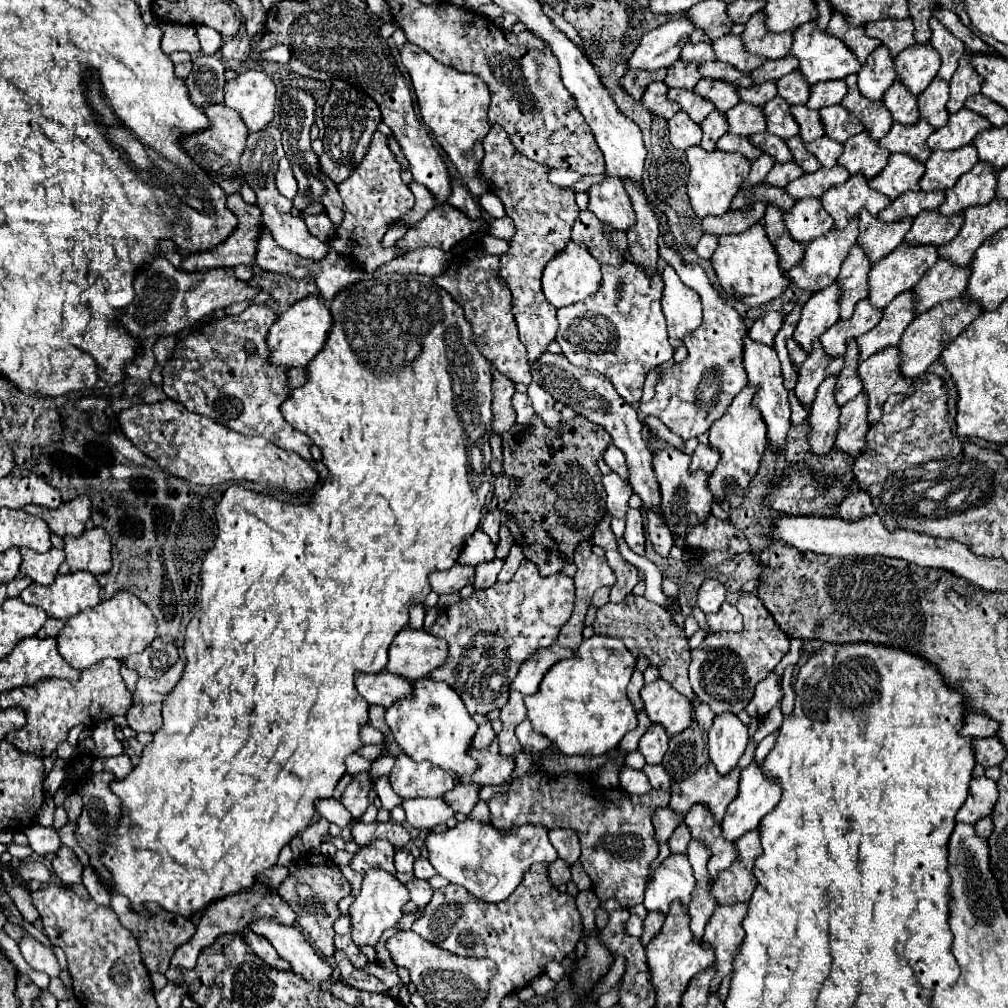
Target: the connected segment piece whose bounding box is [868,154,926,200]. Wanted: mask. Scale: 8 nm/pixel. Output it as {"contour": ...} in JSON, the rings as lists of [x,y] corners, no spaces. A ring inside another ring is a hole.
{"contour":[[[892,154],[888,158],[886,168],[872,178],[868,184],[870,188],[890,196],[892,200],[898,198],[906,190],[920,190],[918,182],[924,176],[924,162],[914,160],[906,154]]]}

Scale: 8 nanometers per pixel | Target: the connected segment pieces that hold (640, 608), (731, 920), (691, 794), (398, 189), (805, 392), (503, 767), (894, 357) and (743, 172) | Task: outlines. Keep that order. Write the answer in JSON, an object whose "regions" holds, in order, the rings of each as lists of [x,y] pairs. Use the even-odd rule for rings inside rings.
{"regions":[[[[630,594],[620,604],[610,602],[602,608],[598,608],[598,616],[596,616],[596,622],[594,622],[594,632],[596,634],[606,634],[606,636],[622,636],[626,648],[632,654],[650,658],[650,664],[660,668],[660,676],[666,682],[670,682],[688,700],[694,698],[694,692],[692,692],[690,682],[688,682],[688,666],[690,666],[688,638],[682,636],[682,632],[676,624],[672,624],[670,614],[662,606],[658,606],[654,602],[648,602],[642,596]]],[[[738,902],[732,906],[718,906],[706,924],[704,944],[712,946],[716,952],[716,976],[712,978],[710,992],[716,992],[722,978],[732,972],[732,960],[744,940],[742,920],[748,912],[748,902]]],[[[708,762],[688,780],[672,782],[670,808],[686,814],[694,804],[706,804],[712,810],[714,820],[722,822],[728,804],[738,796],[738,780],[740,768],[734,768],[730,776],[722,776],[714,764]]],[[[376,131],[362,164],[352,172],[352,176],[346,182],[338,184],[338,192],[344,200],[344,222],[336,230],[336,240],[344,244],[340,252],[344,252],[348,260],[352,260],[370,274],[398,254],[396,248],[382,248],[382,236],[394,222],[398,222],[412,208],[414,202],[414,194],[402,182],[400,170],[400,164],[388,150],[386,136]],[[348,240],[352,242],[352,246],[348,246]]],[[[816,340],[812,344],[812,352],[808,356],[808,360],[800,366],[800,376],[798,376],[798,384],[796,384],[796,396],[802,404],[810,404],[816,396],[816,390],[820,386],[820,382],[830,376],[830,374],[838,374],[842,370],[844,358],[838,356],[826,356],[820,340]]],[[[498,738],[492,740],[488,748],[470,750],[470,756],[478,762],[478,770],[472,776],[460,778],[462,782],[476,782],[480,786],[484,784],[502,784],[510,772],[514,770],[514,760],[512,756],[502,756],[498,748]]],[[[898,346],[880,350],[860,364],[860,378],[864,382],[866,394],[870,396],[868,402],[870,424],[874,424],[882,416],[882,404],[886,402],[888,396],[892,394],[910,396],[914,392],[914,380],[912,378],[906,380],[898,364],[900,364]]],[[[690,146],[686,150],[688,162],[690,162],[690,178],[688,178],[688,196],[690,204],[696,212],[698,218],[706,216],[720,216],[730,208],[732,198],[740,190],[742,182],[746,180],[752,162],[738,154],[738,152],[722,152],[722,150],[712,150],[706,152],[702,146]]]]}

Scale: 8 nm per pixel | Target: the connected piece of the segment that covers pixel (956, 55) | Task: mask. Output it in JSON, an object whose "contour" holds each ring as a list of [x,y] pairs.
{"contour":[[[936,16],[930,18],[930,28],[932,28],[930,42],[942,56],[942,66],[938,70],[938,76],[942,80],[950,80],[952,74],[956,72],[956,68],[958,68],[960,56],[966,52],[966,46],[948,28],[944,28],[942,22]]]}

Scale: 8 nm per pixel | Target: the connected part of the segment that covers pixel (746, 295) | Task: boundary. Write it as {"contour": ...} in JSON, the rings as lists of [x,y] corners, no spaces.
{"contour":[[[760,222],[750,226],[746,232],[722,236],[718,242],[718,248],[712,256],[712,266],[716,270],[716,276],[722,284],[722,288],[730,294],[736,294],[748,306],[762,306],[762,304],[774,300],[790,284],[790,280],[786,280],[786,274],[782,272],[782,268],[778,268],[778,256]]]}

